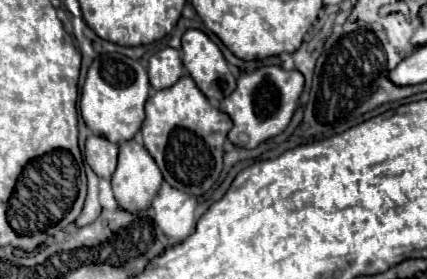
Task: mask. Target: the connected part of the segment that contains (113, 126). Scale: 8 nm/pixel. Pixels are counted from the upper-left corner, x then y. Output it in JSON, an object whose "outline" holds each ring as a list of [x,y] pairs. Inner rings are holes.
{"outline":[[[102,54],[98,56],[86,76],[80,110],[86,126],[96,134],[112,144],[120,144],[132,140],[140,126],[144,124],[146,112],[144,104],[150,98],[150,82],[146,76],[146,68],[124,54]]]}

